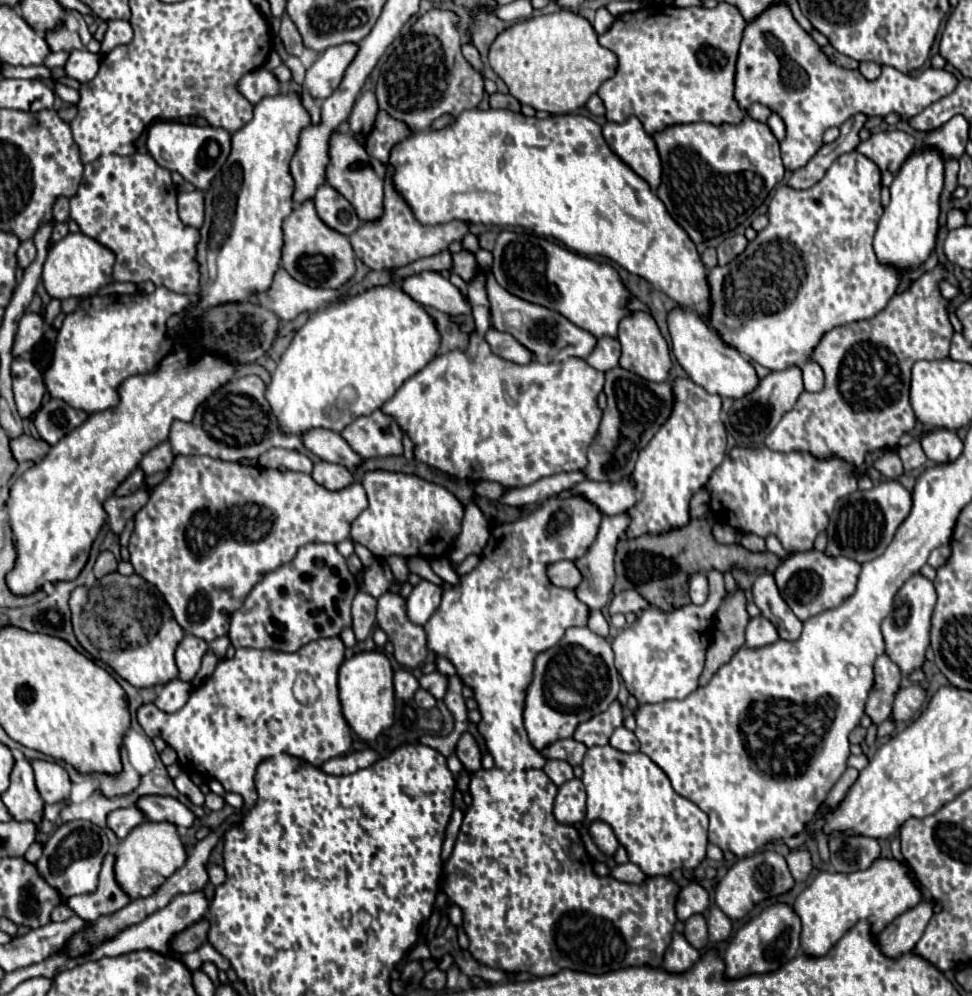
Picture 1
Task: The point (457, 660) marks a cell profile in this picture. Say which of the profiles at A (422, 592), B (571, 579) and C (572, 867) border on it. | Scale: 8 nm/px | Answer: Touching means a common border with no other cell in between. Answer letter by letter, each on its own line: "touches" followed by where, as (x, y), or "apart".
A: touches (435, 609)
B: touches (553, 582)
C: touches (517, 769)

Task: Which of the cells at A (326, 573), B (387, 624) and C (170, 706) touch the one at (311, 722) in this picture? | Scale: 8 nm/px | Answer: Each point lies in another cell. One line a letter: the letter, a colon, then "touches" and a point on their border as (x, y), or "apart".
A: touches (287, 652)
B: apart
C: touches (176, 710)

